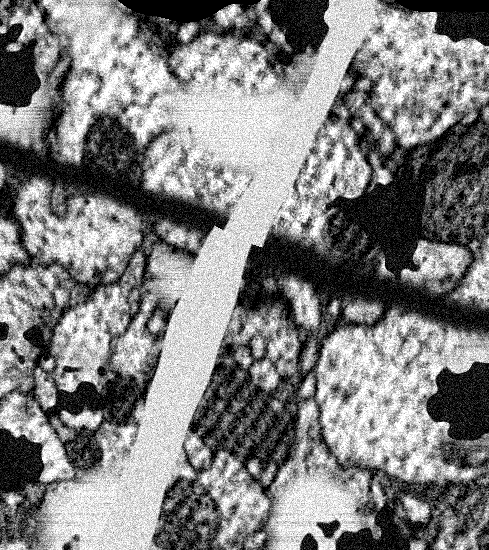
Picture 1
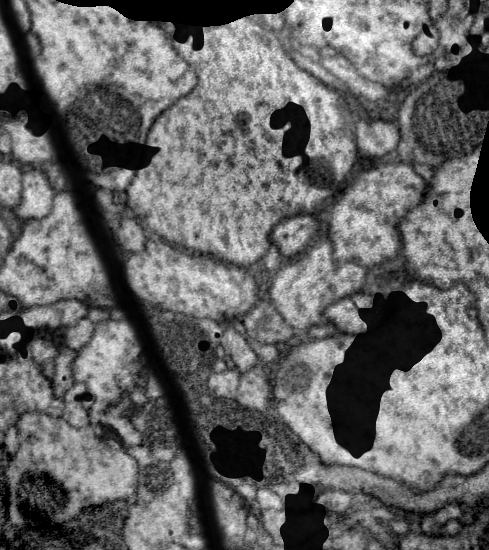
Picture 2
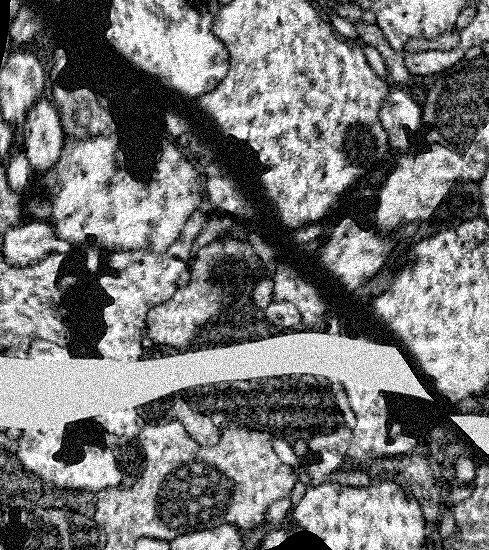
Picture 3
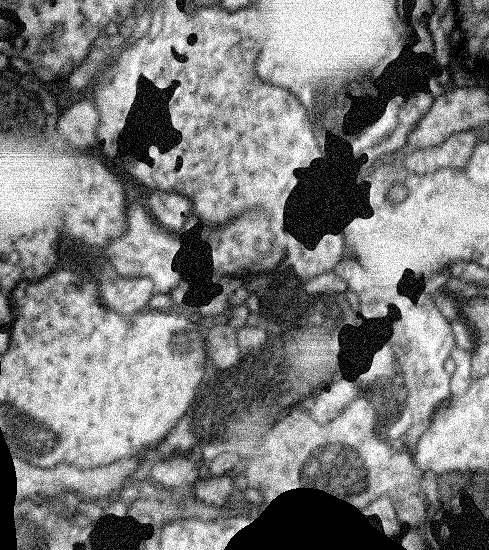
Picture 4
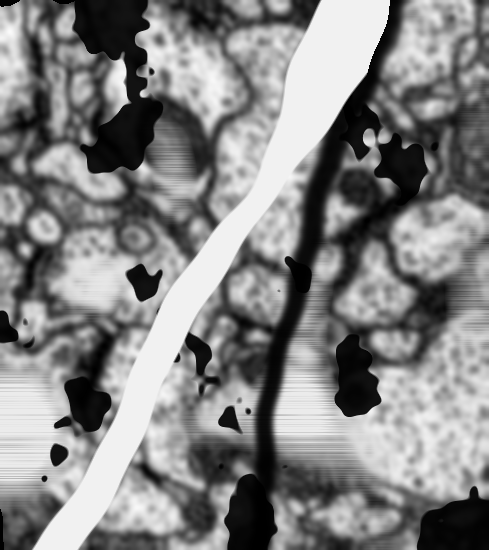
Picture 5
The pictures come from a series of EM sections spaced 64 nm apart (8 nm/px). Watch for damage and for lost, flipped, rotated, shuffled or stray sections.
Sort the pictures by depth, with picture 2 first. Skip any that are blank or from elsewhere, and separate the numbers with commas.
2, 4, 5, 3, 1

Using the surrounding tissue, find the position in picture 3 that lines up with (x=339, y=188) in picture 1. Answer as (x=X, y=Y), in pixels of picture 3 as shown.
(x=353, y=102)

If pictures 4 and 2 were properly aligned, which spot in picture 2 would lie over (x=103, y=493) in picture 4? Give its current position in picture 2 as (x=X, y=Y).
(x=413, y=505)

